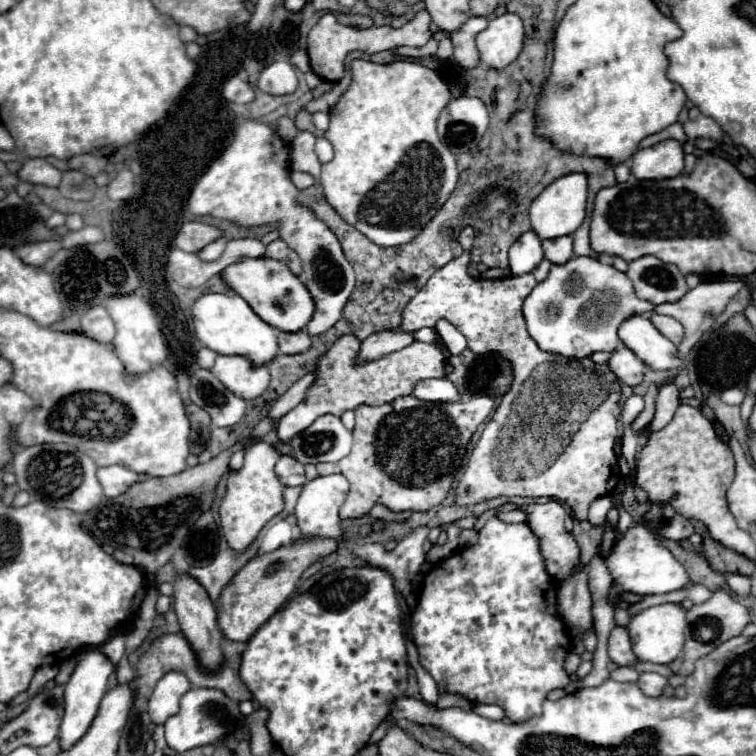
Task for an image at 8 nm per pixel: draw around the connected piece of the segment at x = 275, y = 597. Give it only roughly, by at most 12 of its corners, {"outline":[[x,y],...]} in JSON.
{"outline":[[298,540],[250,560],[218,596],[218,628],[246,642],[338,548]]}

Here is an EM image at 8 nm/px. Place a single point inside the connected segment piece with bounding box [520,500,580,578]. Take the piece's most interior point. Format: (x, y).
(559, 550)

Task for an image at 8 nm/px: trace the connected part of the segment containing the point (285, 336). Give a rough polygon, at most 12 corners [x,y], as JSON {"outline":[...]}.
{"outline":[[282,332],[282,354],[306,352],[312,338],[306,332]]}

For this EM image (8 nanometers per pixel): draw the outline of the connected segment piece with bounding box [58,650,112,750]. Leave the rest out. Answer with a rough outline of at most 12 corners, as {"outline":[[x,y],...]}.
{"outline":[[88,650],[66,684],[60,750],[96,718],[112,662]]}

